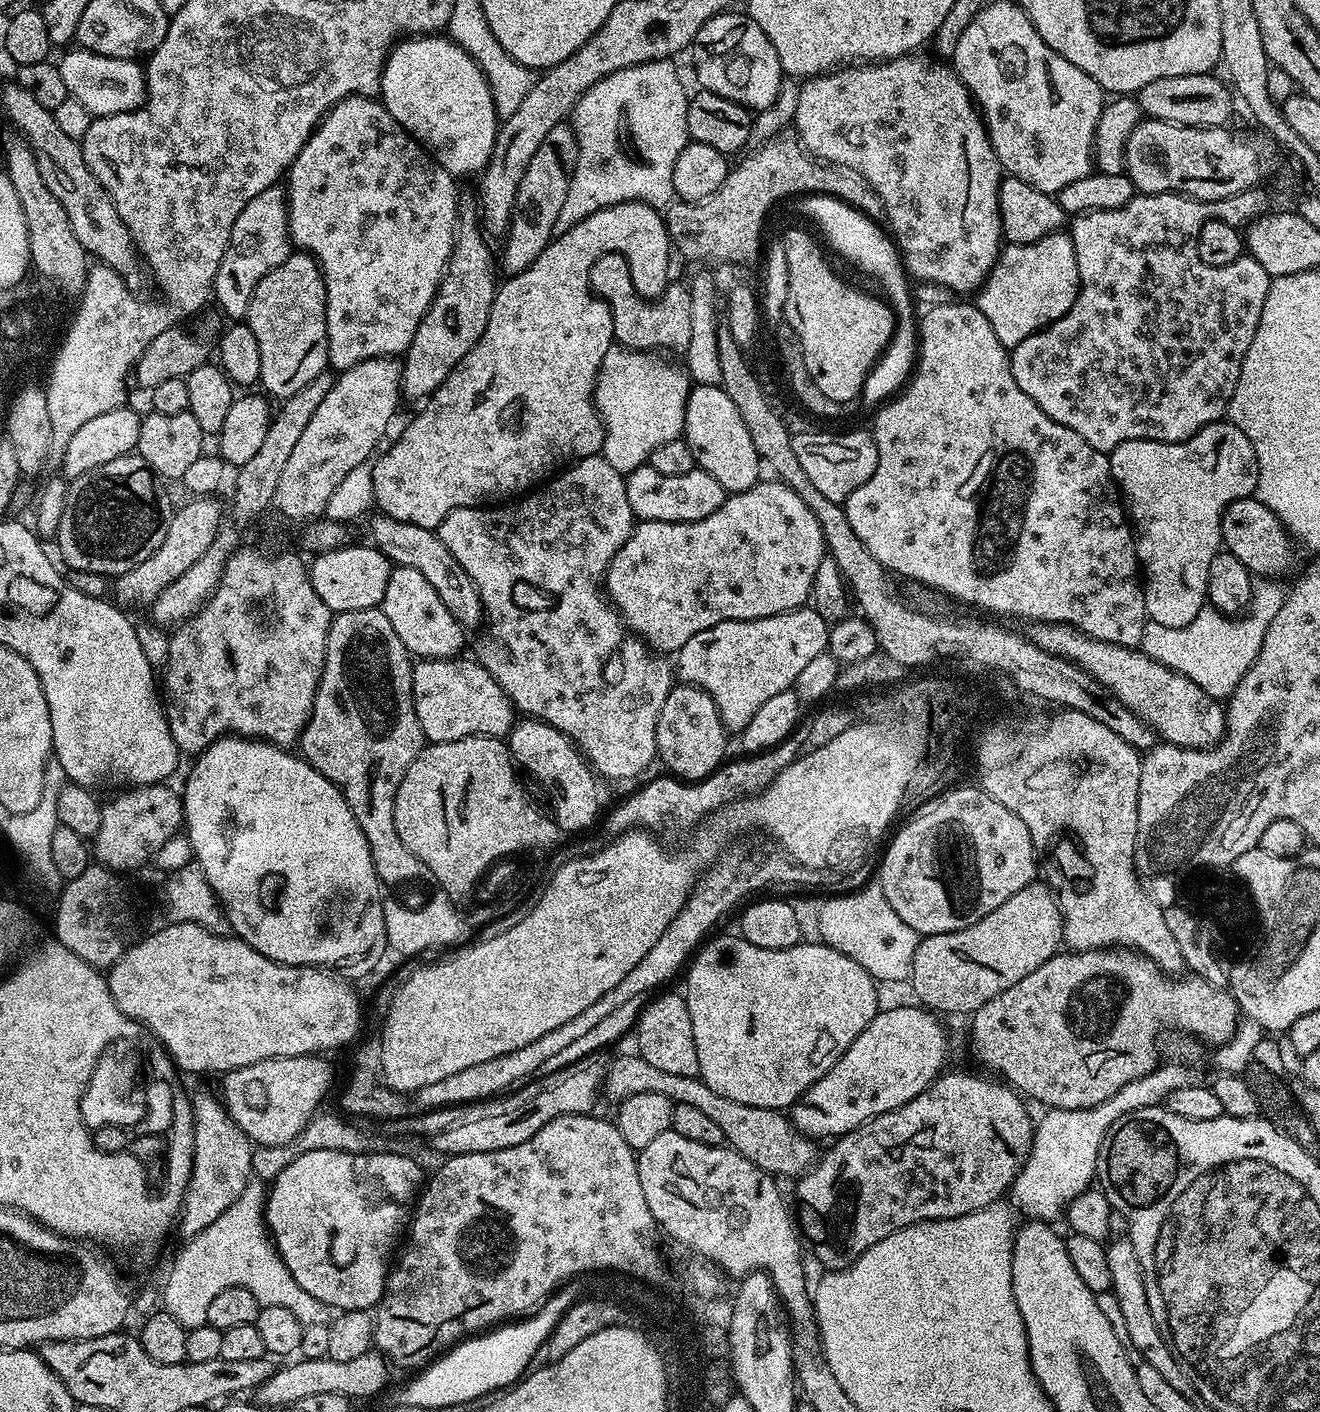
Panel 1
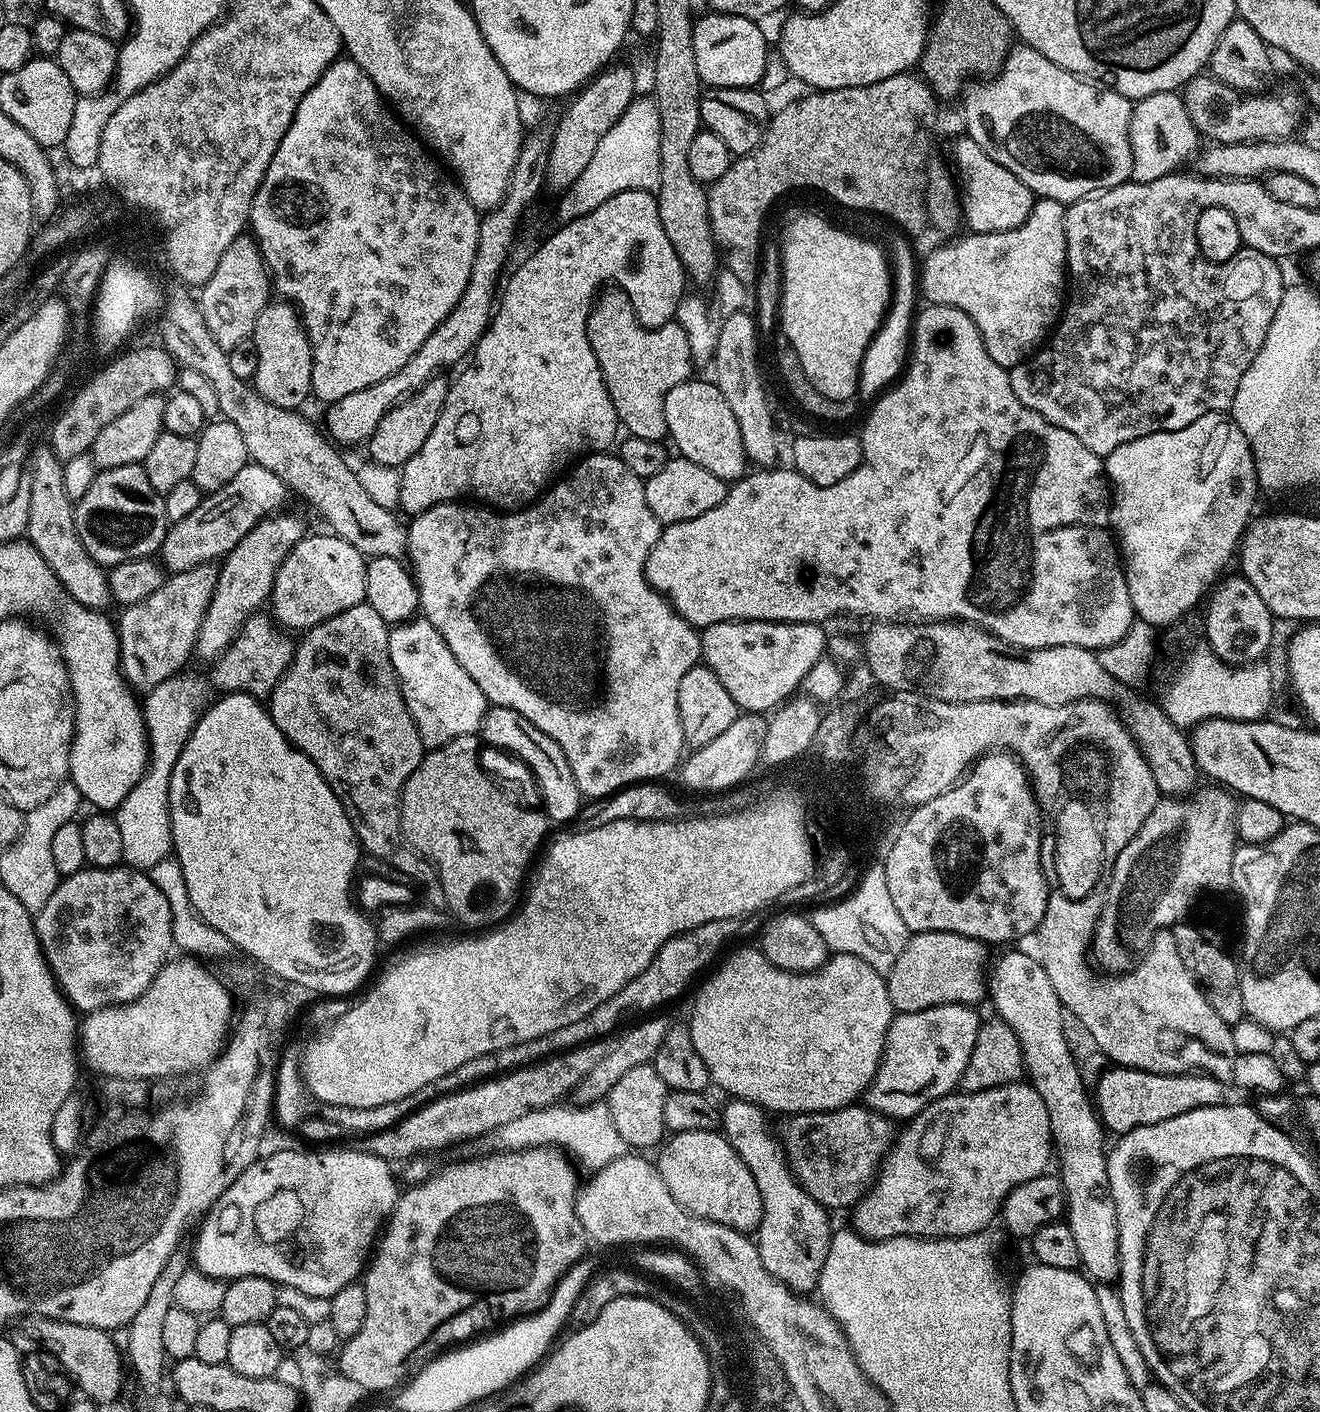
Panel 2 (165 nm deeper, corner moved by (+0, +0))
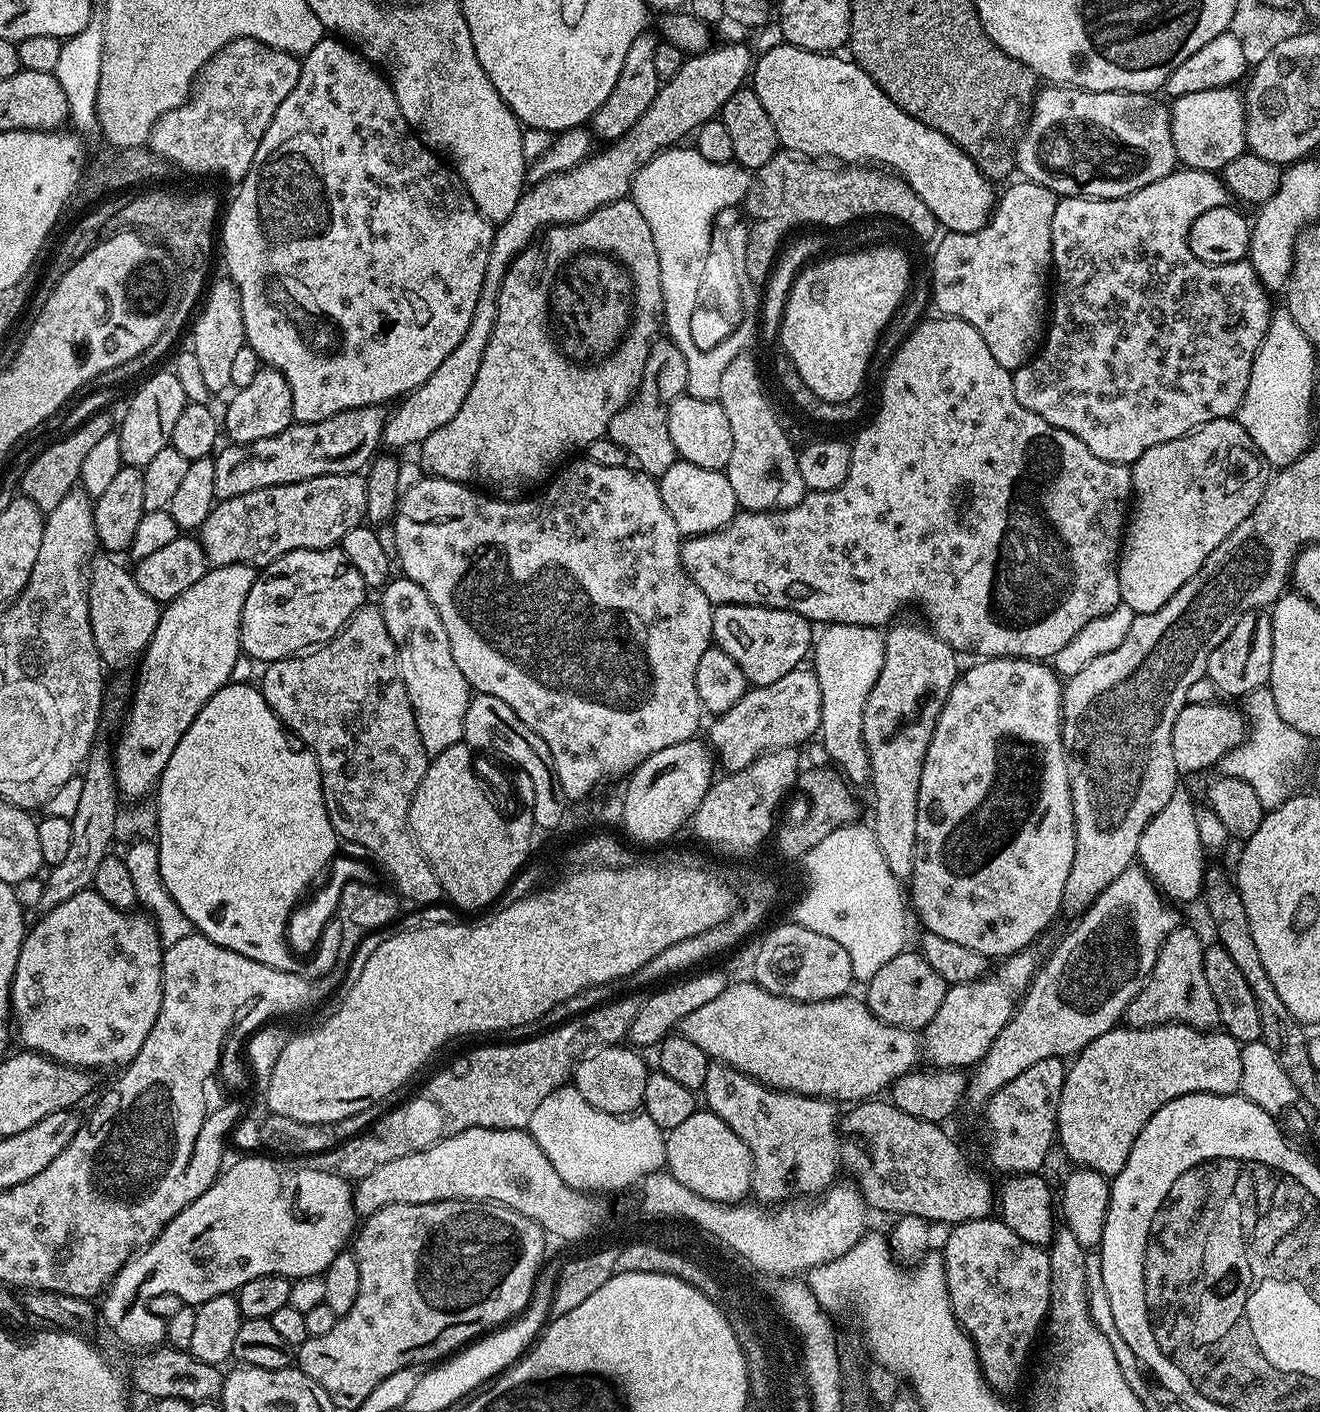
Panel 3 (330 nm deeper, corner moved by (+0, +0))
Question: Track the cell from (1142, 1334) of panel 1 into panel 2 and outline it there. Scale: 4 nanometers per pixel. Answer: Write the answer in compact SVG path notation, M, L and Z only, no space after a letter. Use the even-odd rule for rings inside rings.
M1008 952L994 960L990 964L986 992L990 1000L992 996L995 1015L1004 1020L1010 1030L1014 1030L1016 1040L1020 1043L1027 1083L1038 1090L1038 1098L1046 1102L1046 1114L1050 1114L1054 1160L1060 1163L1058 1175L1064 1184L1066 1223L1078 1245L1081 1265L1085 1269L1092 1268L1091 1275L1099 1283L1112 1284L1119 1281L1122 1265L1118 1214L1108 1181L1106 1144L1104 1148L1106 1129L1100 1122L1093 1097L1080 1073L1080 1066L1072 1056L1071 1047L1066 1044L1060 999L1035 955Z

